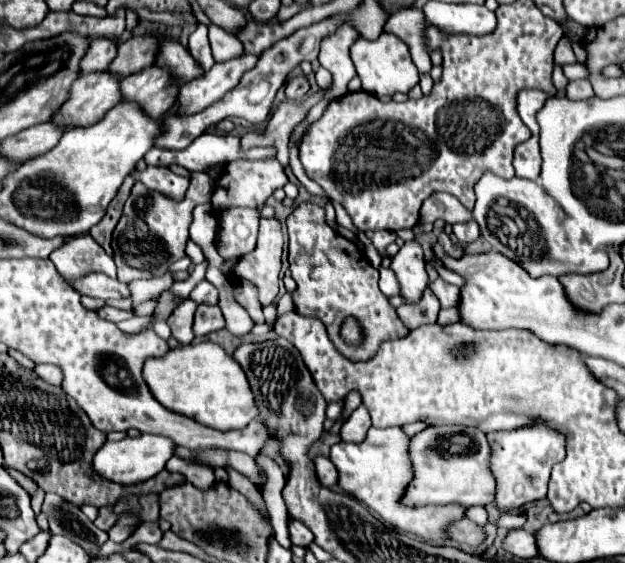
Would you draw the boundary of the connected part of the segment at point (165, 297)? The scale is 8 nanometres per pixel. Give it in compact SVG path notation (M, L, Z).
M166 289L160 297L158 297L158 305L156 305L156 309L154 309L154 313L152 313L152 323L146 327L146 329L150 329L156 321L162 321L162 319L168 319L170 317L170 313L174 311L174 307L178 305L178 303L182 303L184 299L182 297L178 297L178 295L174 295L170 289Z

